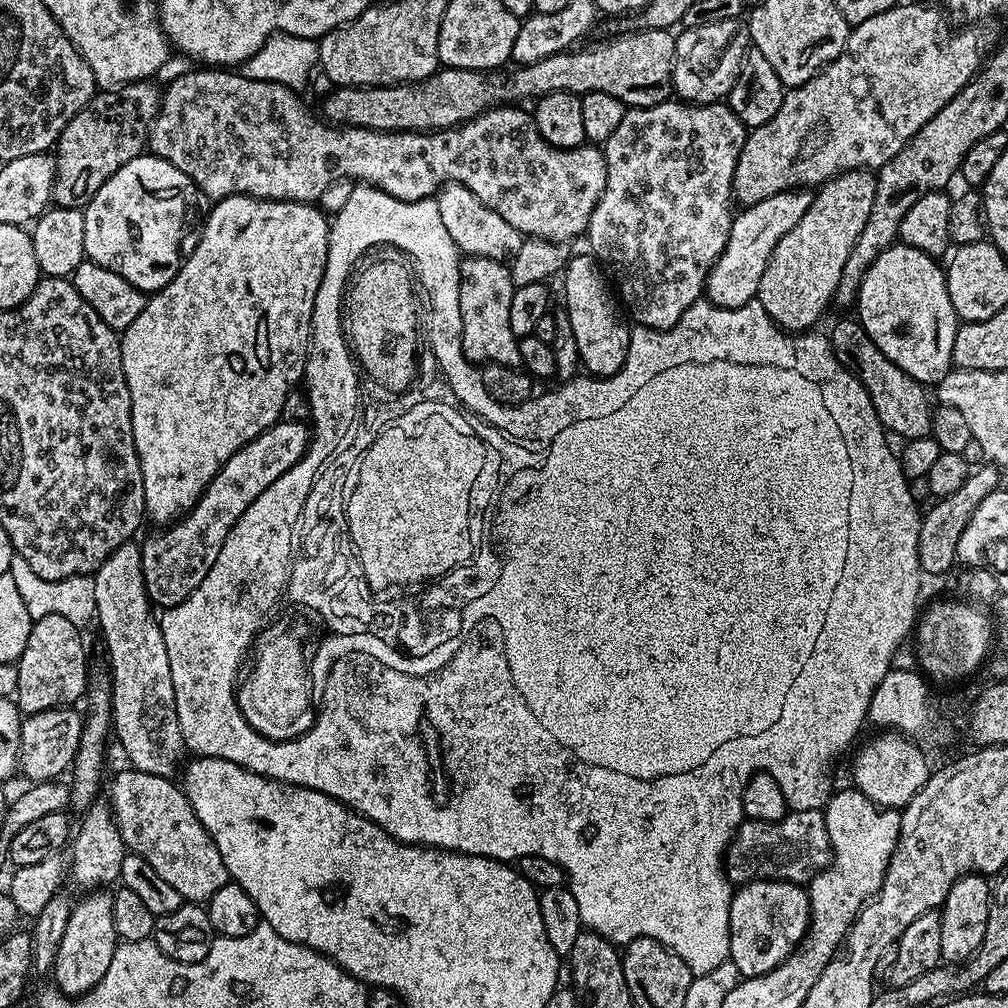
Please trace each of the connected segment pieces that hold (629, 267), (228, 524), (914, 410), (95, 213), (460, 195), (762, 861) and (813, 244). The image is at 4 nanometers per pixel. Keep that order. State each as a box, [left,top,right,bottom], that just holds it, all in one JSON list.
[[586,98,749,330],[139,419,312,609],[830,318,932,441],[82,154,192,292],[436,183,524,261],[726,811,832,886],[756,171,876,334]]

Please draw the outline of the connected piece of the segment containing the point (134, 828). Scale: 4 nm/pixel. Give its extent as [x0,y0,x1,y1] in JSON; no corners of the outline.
[108,766,230,902]

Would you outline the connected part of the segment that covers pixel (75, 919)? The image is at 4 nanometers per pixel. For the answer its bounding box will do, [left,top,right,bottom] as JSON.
[54,891,118,996]

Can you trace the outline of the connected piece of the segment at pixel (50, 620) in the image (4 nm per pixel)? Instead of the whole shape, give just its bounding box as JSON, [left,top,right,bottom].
[14,613,90,714]

